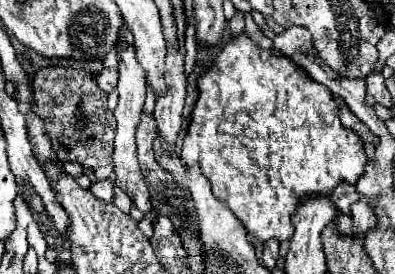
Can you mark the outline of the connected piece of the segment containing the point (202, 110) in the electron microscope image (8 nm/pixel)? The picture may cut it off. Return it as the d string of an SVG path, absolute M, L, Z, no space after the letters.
M245 31L241 35L235 35L229 39L229 43L225 43L223 51L213 59L213 65L197 79L197 89L199 89L199 99L195 103L195 109L191 113L191 123L189 123L189 129L187 129L187 135L183 139L183 147L181 147L181 163L185 167L193 165L195 159L199 161L199 167L201 167L201 173L211 181L211 187L213 187L213 195L217 199L221 199L223 203L227 203L227 207L233 211L233 215L237 219L243 221L243 225L247 227L247 231L257 237L259 241L267 241L271 237L279 239L279 241L285 241L285 239L291 239L293 235L293 223L291 223L291 215L293 211L297 209L297 203L303 195L309 195L309 193L325 193L325 195L331 195L341 181L349 181L351 185L357 183L357 179L363 175L363 169L365 169L365 163L367 163L367 157L363 153L363 141L357 133L353 133L351 129L343 127L341 121L339 121L339 109L337 109L337 103L333 99L333 93L329 89L325 89L325 85L319 85L317 81L313 81L309 77L309 73L289 61L285 55L277 55L275 51L269 51L269 49L261 49Z

